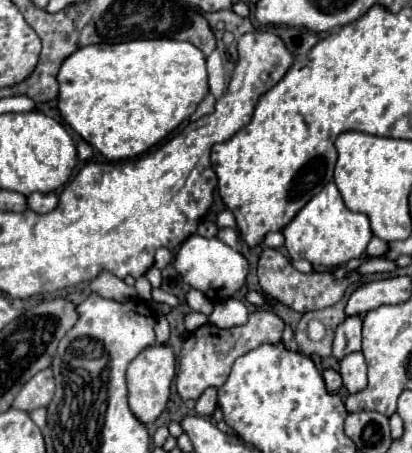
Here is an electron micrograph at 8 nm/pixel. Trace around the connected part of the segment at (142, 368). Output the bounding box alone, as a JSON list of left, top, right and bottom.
[126,343,176,423]

